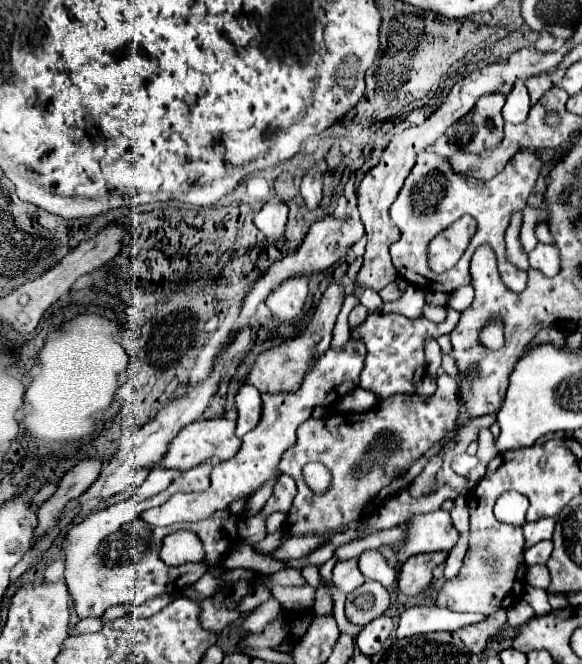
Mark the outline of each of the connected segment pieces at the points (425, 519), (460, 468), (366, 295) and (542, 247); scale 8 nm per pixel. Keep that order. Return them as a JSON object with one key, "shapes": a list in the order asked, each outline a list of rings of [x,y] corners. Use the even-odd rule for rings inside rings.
{"shapes":[[[[433,510],[429,514],[411,516],[405,530],[405,544],[401,546],[401,550],[395,552],[397,564],[403,564],[409,556],[423,552],[449,552],[459,540],[459,532],[451,524],[451,516],[445,510]]],[[[461,454],[461,456],[455,456],[455,460],[453,460],[453,470],[457,472],[457,474],[461,474],[461,476],[467,476],[469,474],[469,470],[473,470],[475,466],[477,466],[477,456],[469,456],[469,454]]],[[[371,288],[363,290],[359,295],[359,302],[367,308],[369,313],[378,313],[383,310],[383,300],[378,292],[371,290]]],[[[537,244],[537,248],[529,254],[531,266],[541,270],[545,276],[555,276],[557,270],[561,270],[559,266],[559,250],[547,244]]]]}

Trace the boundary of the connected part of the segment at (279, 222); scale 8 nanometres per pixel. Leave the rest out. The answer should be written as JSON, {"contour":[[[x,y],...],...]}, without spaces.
{"contour":[[[285,202],[265,204],[261,208],[261,212],[255,216],[255,226],[265,234],[267,240],[279,242],[279,240],[283,240],[287,214],[289,214],[289,208]]]}

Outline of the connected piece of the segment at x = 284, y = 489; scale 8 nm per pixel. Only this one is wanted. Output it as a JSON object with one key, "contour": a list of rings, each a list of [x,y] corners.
{"contour":[[[281,474],[273,486],[271,498],[261,510],[261,516],[269,516],[273,512],[289,512],[293,498],[295,498],[295,482],[287,474]]]}

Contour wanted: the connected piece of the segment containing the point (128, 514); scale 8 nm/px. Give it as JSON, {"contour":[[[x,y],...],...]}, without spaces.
{"contour":[[[207,460],[197,468],[183,472],[179,478],[171,482],[167,490],[159,492],[157,496],[149,500],[137,500],[135,496],[131,496],[129,500],[93,512],[91,516],[87,516],[83,522],[75,524],[67,532],[63,576],[65,576],[69,596],[73,600],[73,610],[79,618],[97,618],[109,606],[117,606],[117,604],[141,606],[143,602],[155,596],[173,594],[175,590],[193,586],[203,576],[203,572],[207,572],[205,564],[185,564],[179,568],[171,568],[163,564],[159,558],[161,540],[167,534],[175,532],[177,528],[149,526],[141,520],[141,514],[147,508],[165,504],[165,500],[169,500],[177,492],[207,490],[211,468],[213,468],[213,460]]]}

